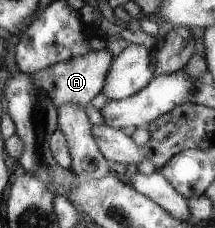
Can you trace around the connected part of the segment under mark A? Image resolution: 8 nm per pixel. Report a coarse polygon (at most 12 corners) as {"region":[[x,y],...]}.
{"region":[[92,49],[28,75],[57,110],[84,107],[105,85],[114,56]]}

